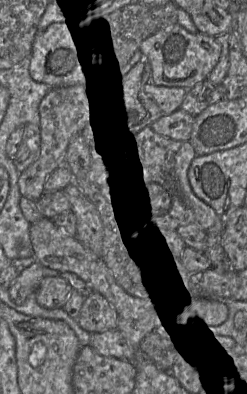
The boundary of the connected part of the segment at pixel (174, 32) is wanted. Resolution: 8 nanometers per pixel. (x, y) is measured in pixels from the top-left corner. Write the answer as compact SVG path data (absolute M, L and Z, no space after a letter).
M178 23L169 25L148 38L139 49L143 58L151 63L151 82L159 86L183 87L190 89L207 79L219 61L221 45L215 37L200 32L190 33Z

